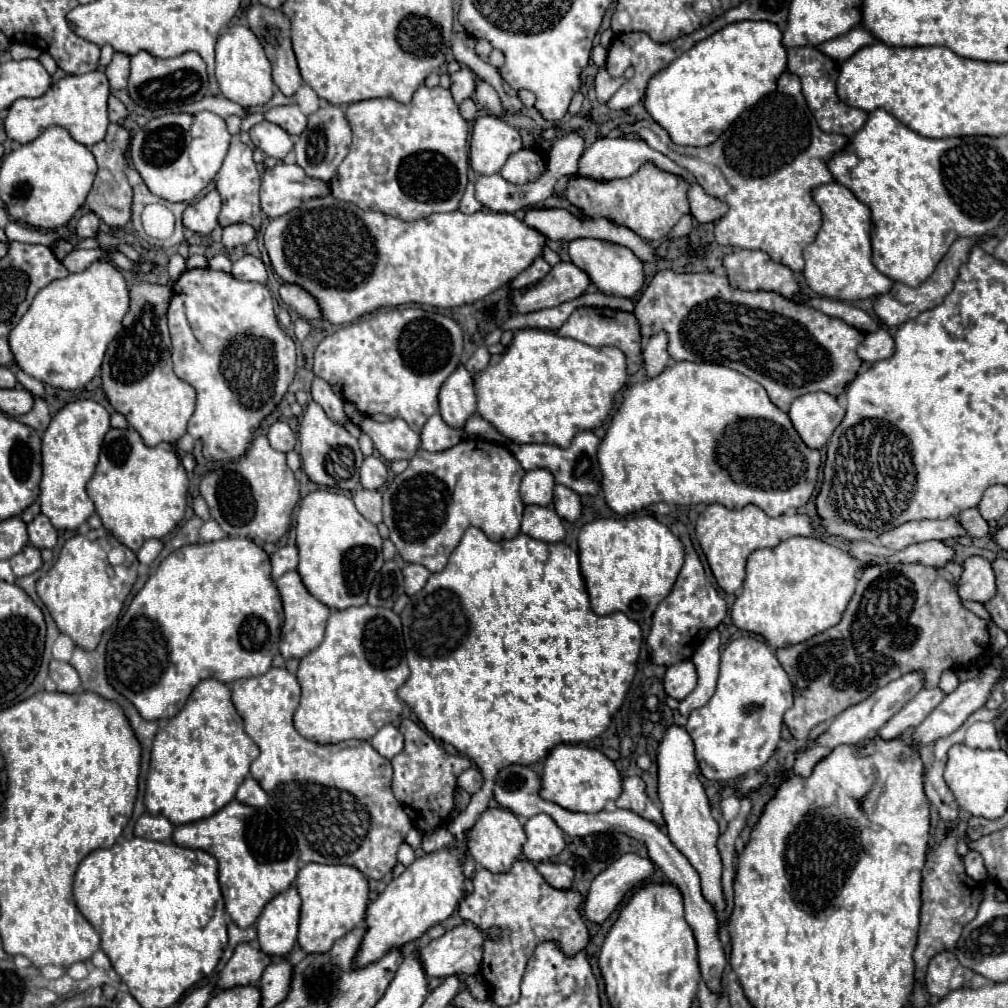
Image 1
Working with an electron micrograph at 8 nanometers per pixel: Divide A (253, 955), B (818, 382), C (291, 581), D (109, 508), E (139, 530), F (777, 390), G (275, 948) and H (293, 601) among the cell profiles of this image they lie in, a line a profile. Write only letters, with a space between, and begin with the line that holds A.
A
B F
C H
D E
G

